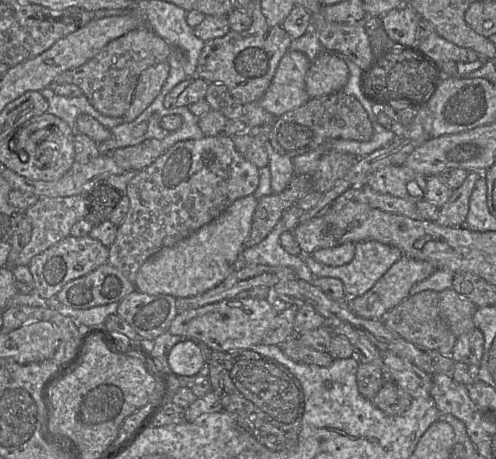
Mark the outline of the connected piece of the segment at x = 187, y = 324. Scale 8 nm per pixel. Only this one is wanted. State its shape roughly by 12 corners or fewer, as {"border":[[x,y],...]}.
{"border":[[235,296],[178,313],[168,332],[215,351],[261,344],[277,299]]}

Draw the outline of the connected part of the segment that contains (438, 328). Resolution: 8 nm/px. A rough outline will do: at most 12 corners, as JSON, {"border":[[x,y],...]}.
{"border":[[439,293],[409,295],[383,318],[415,345],[451,355]]}

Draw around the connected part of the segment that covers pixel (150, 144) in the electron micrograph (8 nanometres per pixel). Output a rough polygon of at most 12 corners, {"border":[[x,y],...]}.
{"border":[[149,138],[109,153],[123,170],[140,171],[164,153]]}

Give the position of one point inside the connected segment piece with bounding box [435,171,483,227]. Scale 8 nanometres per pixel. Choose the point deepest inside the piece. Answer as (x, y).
(453, 213)

